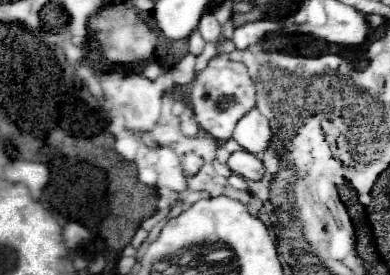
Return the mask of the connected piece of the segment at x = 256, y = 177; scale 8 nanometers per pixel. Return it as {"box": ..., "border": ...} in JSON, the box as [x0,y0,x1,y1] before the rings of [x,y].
{"box":[226,151,264,181],"border":[[[248,151],[232,153],[226,165],[230,167],[230,171],[242,173],[244,177],[248,177],[252,181],[260,181],[264,177],[264,163],[256,155],[252,155]]]}

